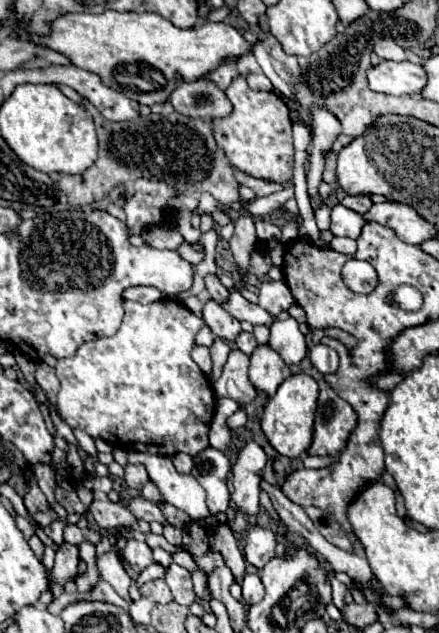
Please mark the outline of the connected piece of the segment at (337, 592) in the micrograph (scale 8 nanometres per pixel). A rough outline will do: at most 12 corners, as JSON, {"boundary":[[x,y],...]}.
{"boundary":[[334,576],[332,602],[338,610],[346,606],[344,598],[348,594],[346,584],[338,582]]}

